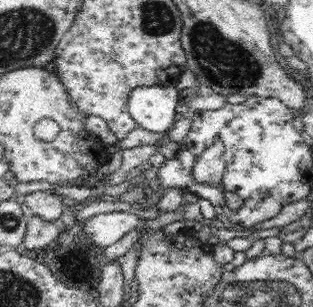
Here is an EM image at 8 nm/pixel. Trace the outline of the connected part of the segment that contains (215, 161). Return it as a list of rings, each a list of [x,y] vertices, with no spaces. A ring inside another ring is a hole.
[[[216,140],[200,154],[193,166],[195,182],[220,185],[225,171],[224,152],[224,144],[220,140]]]

